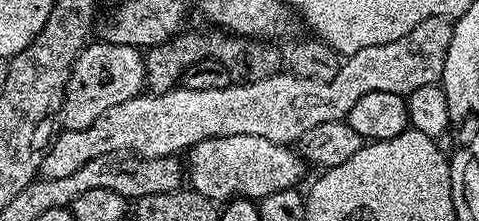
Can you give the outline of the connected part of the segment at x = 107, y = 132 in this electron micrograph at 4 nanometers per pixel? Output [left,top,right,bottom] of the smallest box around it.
[41,16,453,178]

